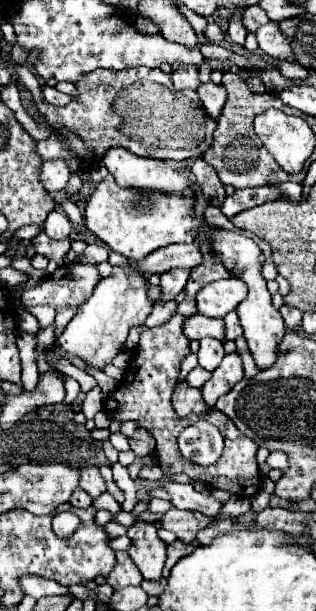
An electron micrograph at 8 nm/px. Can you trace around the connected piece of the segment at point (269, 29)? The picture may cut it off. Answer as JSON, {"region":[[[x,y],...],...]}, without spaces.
{"region":[[[270,21],[270,23],[262,25],[256,31],[256,37],[258,37],[260,49],[266,55],[270,55],[272,59],[278,59],[278,61],[296,61],[294,53],[292,53],[292,47],[290,47],[290,41],[286,39],[286,35],[282,33],[278,23]]]}

